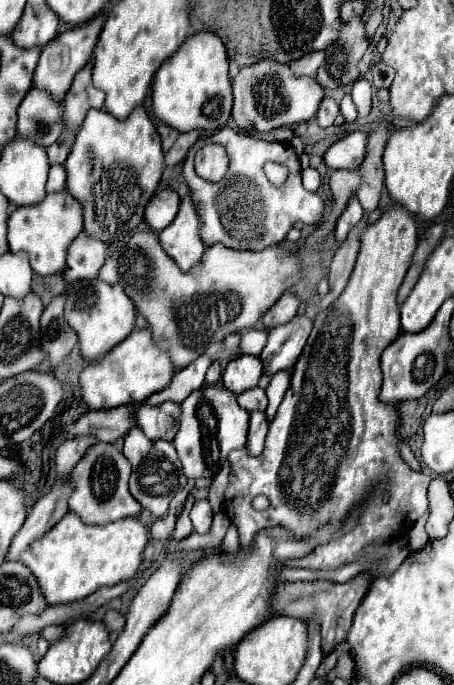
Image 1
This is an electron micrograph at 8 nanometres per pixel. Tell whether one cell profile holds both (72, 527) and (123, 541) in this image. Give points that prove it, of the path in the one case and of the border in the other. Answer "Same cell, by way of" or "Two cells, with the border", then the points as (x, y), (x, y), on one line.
Same cell, by way of (81, 533), (94, 550)

